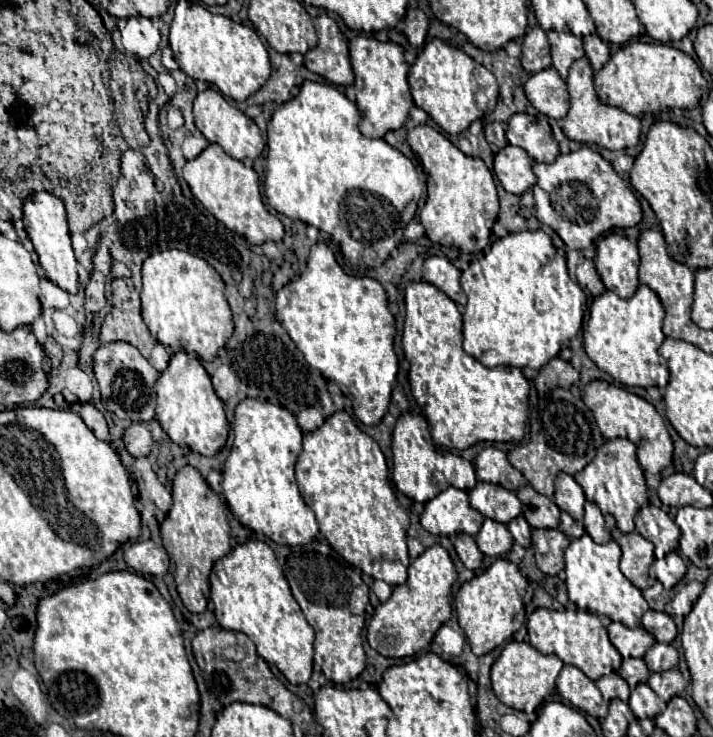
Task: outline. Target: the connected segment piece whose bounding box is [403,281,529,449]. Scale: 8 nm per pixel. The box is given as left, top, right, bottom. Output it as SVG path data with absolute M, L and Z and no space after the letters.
M427 281L409 283L405 293L407 317L403 331L403 351L409 361L409 383L417 405L429 421L431 437L435 445L447 449L467 449L481 441L519 441L525 435L527 425L527 395L529 383L517 367L493 367L487 369L477 359L467 355L461 347L461 313L457 305L437 287Z

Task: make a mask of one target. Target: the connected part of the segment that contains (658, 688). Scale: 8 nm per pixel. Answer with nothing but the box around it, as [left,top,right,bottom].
[647,669,687,701]

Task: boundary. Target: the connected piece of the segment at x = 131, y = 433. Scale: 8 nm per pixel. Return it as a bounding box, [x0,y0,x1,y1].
[123,423,153,457]

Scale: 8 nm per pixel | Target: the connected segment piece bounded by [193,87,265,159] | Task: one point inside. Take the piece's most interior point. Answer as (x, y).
(221, 123)

